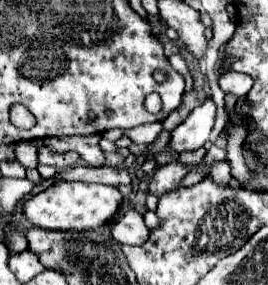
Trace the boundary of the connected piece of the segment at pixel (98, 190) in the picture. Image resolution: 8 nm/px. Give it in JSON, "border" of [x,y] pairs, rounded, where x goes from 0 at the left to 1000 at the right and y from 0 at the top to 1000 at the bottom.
{"border":[[[213,642],[153,677],[108,691],[86,719],[93,761],[131,789],[160,804],[272,804],[272,811],[347,811],[422,768],[451,719],[451,677],[429,656],[407,649],[362,649],[362,642]]]}

